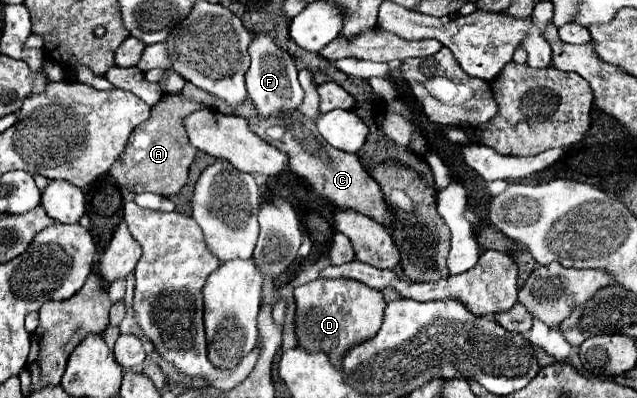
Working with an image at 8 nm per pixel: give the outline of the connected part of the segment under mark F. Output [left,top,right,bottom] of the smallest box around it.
[247,35,303,117]

